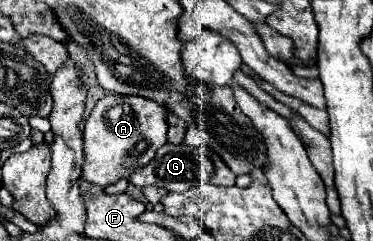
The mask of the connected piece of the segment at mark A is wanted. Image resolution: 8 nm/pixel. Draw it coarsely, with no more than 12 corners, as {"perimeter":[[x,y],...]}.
{"perimeter":[[109,94],[85,120],[81,178],[105,188],[167,142],[167,112]]}

